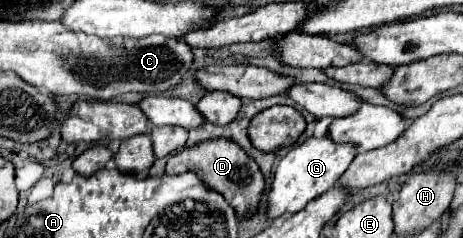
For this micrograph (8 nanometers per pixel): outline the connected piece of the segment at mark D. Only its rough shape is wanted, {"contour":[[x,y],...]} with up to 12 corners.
{"contour":[[225,137],[171,155],[167,175],[195,171],[239,219],[255,215],[265,181]]}

